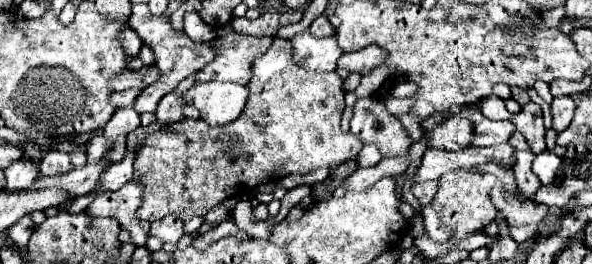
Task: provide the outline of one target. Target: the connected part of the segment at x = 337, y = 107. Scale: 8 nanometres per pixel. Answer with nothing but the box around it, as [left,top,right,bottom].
[133,36,363,222]

